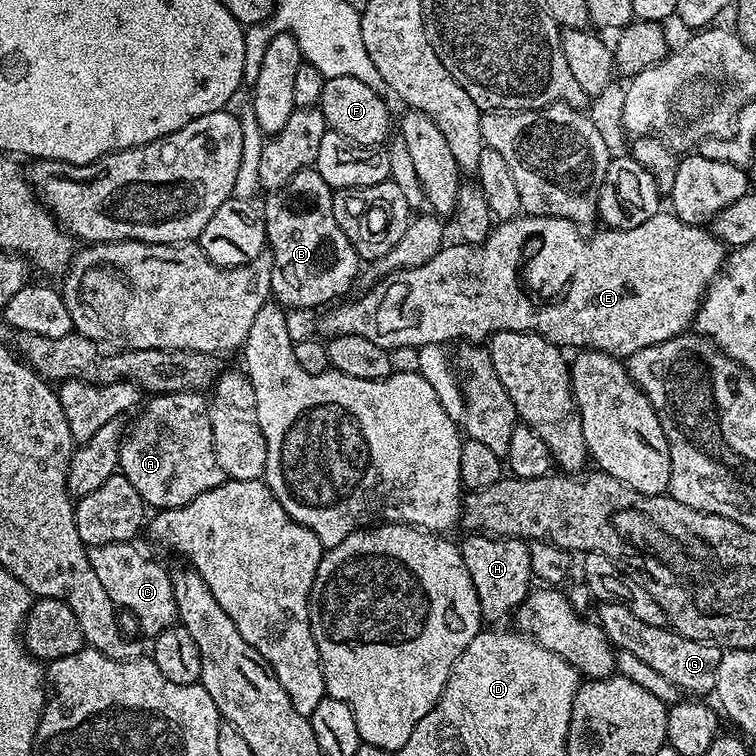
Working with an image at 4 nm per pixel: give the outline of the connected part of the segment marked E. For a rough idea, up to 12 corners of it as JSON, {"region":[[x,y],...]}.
{"region":[[661,210],[521,214],[319,335],[389,350],[537,332],[627,358],[693,327],[726,246]]}

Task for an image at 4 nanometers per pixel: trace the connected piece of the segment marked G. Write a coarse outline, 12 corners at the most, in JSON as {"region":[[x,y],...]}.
{"region":[[615,602],[600,629],[681,693],[715,693],[722,649]]}

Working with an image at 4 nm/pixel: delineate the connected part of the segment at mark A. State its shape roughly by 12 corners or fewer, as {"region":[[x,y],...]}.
{"region":[[162,392],[121,439],[119,471],[149,509],[226,479],[209,401]]}

